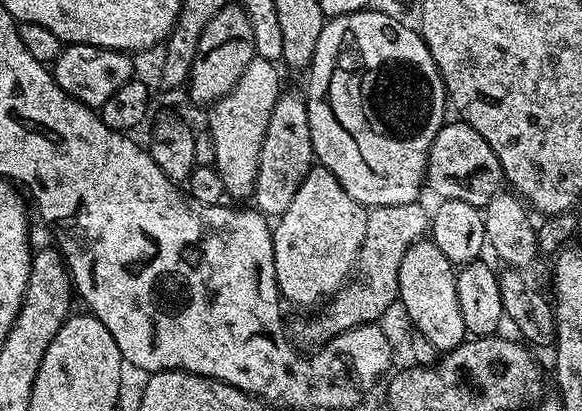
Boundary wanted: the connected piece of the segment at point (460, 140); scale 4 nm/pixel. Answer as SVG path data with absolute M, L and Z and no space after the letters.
M456 120L444 123L437 132L427 156L424 181L438 199L468 202L482 210L504 187L505 177L501 162L497 154L493 154L489 142L485 142L485 138L467 123Z

